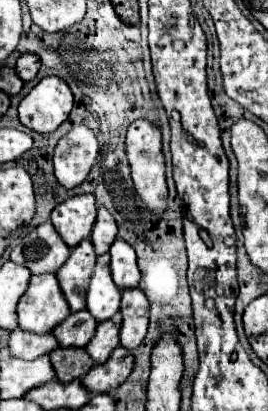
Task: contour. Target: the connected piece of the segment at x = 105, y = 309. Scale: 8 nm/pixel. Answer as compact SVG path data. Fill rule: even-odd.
M103 253L97 257L97 265L87 291L87 311L91 311L97 321L109 319L119 311L121 291L117 289L119 287L113 283L109 271L109 253Z

